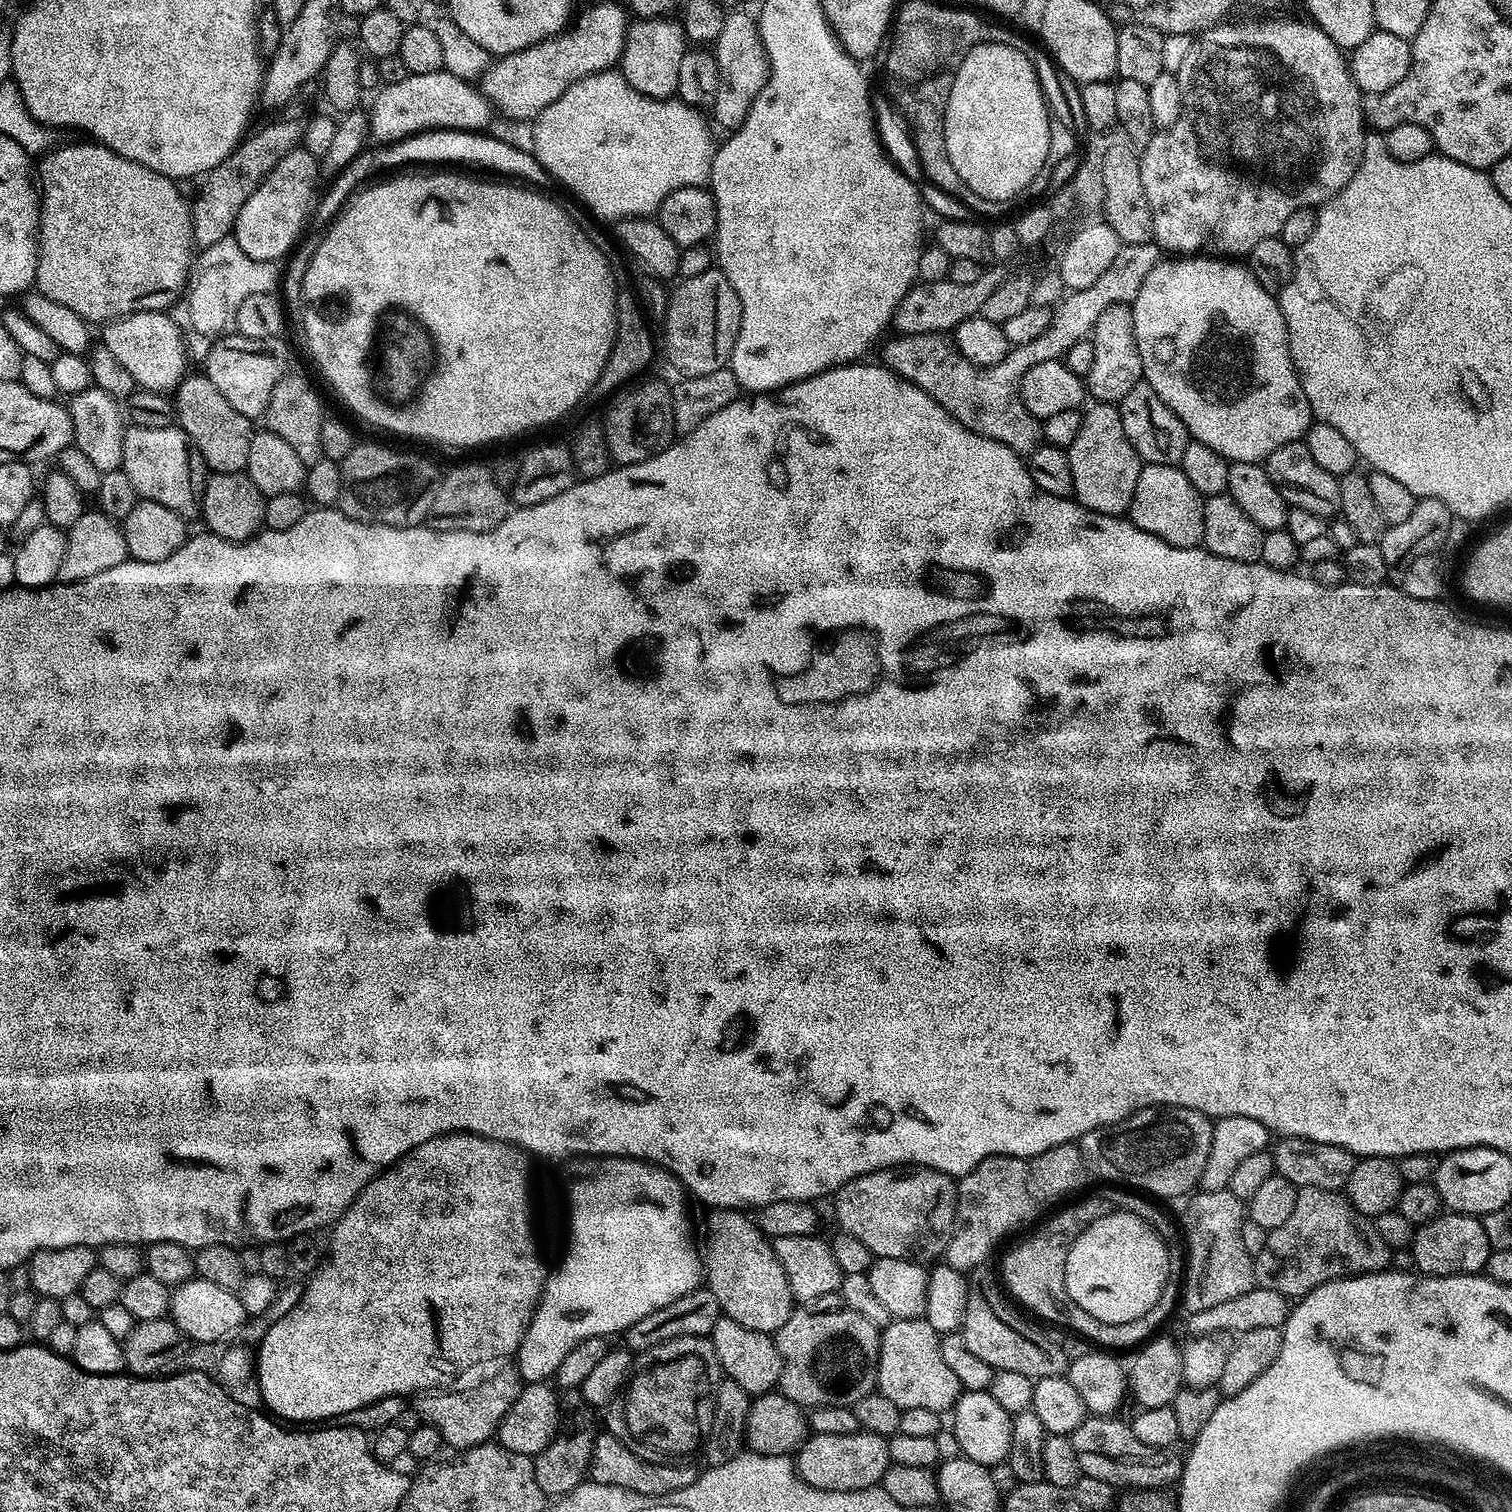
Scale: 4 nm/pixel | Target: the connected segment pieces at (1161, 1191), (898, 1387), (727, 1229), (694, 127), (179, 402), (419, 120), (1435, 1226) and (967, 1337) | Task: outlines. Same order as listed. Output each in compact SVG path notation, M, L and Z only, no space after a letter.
M1157 1106L1144 1108L1117 1124L1090 1130L1080 1137L1078 1145L1087 1171L1093 1177L1129 1184L1136 1188L1132 1190L1139 1190L1152 1198L1187 1197L1199 1185L1202 1172L1206 1170L1212 1125L1213 1121L1198 1110Z
M893 1319L880 1332L880 1350L876 1355L876 1388L878 1392L894 1405L902 1410L908 1408L921 1408L924 1412L947 1413L952 1405L956 1403L962 1391L958 1378L948 1369L946 1362L942 1359L940 1350L941 1333L930 1326L926 1319L919 1320L897 1320Z
M734 1208L709 1211L702 1240L702 1276L706 1287L718 1298L721 1313L746 1330L774 1334L786 1326L794 1301L786 1270L772 1249L772 1240L761 1232L751 1215Z
M619 71L595 72L592 76L574 82L574 86L570 86L570 90L566 90L566 94L562 94L562 98L558 98L558 102L550 102L550 106L546 106L546 110L542 110L542 114L536 117L534 121L536 129L532 132L533 144L530 144L530 148L541 166L548 172L549 177L553 181L557 180L558 183L565 184L593 212L589 212L593 217L599 218L601 221L609 220L609 222L622 220L626 216L651 217L653 214L659 213L662 202L674 190L686 186L699 188L709 183L712 175L714 143L712 144L712 136L708 133L709 121L707 119L704 121L700 116L703 115L689 107L688 104L681 102L679 98L669 98L664 101L651 100L649 96L644 96L638 90L634 90L634 86L630 86L630 82L626 82L626 78Z
M203 374L185 375L174 392L176 420L184 433L192 439L192 444L202 454L205 465L213 473L244 472L250 458L250 442L254 431L253 421L247 420L222 394L218 394L218 386L210 382Z
M446 71L434 74L409 74L402 82L385 84L375 93L370 132L381 145L392 144L418 132L451 128L454 131L480 132L487 129L494 109L491 99L479 87Z
M1453 1211L1419 1225L1411 1249L1416 1263L1415 1271L1426 1276L1475 1276L1487 1269L1494 1251L1490 1238L1486 1238L1483 1219Z
M981 1266L967 1273L967 1278L966 1318L959 1333L963 1336L966 1350L970 1350L970 1354L982 1358L982 1362L986 1362L995 1371L1014 1370L1017 1374L1032 1377L1033 1381L1067 1373L1070 1356L1046 1333L1039 1332L1027 1320L1029 1317L1010 1299L997 1273L995 1276L988 1266Z

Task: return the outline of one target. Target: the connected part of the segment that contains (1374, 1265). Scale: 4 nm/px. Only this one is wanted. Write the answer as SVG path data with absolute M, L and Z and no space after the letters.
M1314 1186L1296 1189L1294 1210L1282 1226L1271 1229L1268 1247L1252 1261L1255 1283L1266 1290L1299 1298L1331 1280L1382 1272L1391 1265L1393 1249L1382 1242L1375 1223L1349 1202L1343 1191L1318 1190Z

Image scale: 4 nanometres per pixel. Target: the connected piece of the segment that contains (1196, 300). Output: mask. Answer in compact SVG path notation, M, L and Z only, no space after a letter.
M1188 254L1183 258L1161 259L1160 263L1154 266L1154 270L1146 274L1146 282L1142 282L1142 290L1138 290L1138 298L1132 301L1130 309L1133 314L1138 354L1141 355L1143 379L1154 390L1154 394L1158 394L1158 398L1162 398L1162 402L1166 402L1166 406L1170 406L1170 410L1178 414L1182 426L1195 443L1210 446L1210 450L1222 454L1225 460L1233 464L1258 464L1267 460L1270 454L1274 454L1278 446L1286 446L1295 440L1303 441L1308 428L1314 422L1314 417L1294 362L1290 358L1286 318L1280 309L1279 299L1262 286L1258 286L1258 278L1254 278L1247 266L1232 258L1213 258L1208 254Z

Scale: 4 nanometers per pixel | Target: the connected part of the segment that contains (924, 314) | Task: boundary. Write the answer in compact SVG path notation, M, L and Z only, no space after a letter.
M986 270L982 278L975 282L960 285L953 280L939 280L938 282L917 283L902 298L894 317L894 328L899 335L909 336L910 334L930 334L939 332L941 334L951 333L966 318L979 316L982 310L982 302L994 294L994 290L1000 284L1001 273Z

